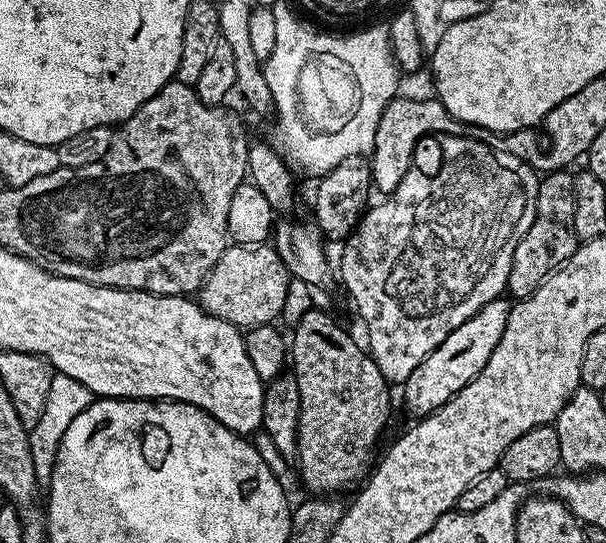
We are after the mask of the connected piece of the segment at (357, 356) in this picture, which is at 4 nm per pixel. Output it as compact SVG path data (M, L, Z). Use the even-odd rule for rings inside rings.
M311 309L307 313L303 313L303 317L292 328L293 351L291 347L291 363L293 359L293 368L291 368L291 374L294 381L299 385L299 433L297 434L295 464L297 463L298 469L301 470L301 479L305 482L306 489L309 490L306 492L312 493L317 497L333 497L341 493L337 491L347 490L352 483L358 482L357 484L360 484L370 474L371 468L375 463L375 456L378 454L377 442L380 441L381 434L384 433L385 426L389 423L389 391L391 391L391 385L383 377L379 365L373 360L368 350L362 344L360 347L327 312L317 310Z

